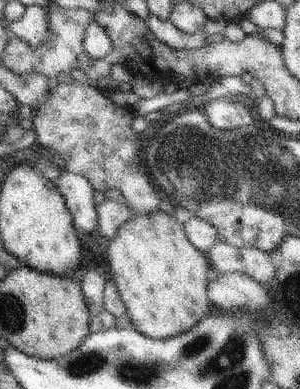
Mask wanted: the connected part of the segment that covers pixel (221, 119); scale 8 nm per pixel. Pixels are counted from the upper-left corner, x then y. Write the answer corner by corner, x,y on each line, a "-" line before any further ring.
224,98
213,99
202,106
209,122
218,129
229,131
259,122
257,116
252,115
244,105
228,102

